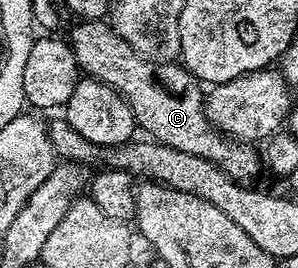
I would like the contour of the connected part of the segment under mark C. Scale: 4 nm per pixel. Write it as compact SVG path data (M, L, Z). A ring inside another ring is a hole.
M77 21L67 34L70 51L77 67L88 78L99 83L105 83L113 91L118 91L125 104L133 114L136 126L146 131L150 140L167 145L171 149L179 149L183 153L191 153L195 157L203 157L238 181L253 181L257 174L263 171L263 159L260 154L252 151L250 144L238 141L212 126L205 118L205 101L198 80L193 78L190 71L185 70L180 62L170 61L156 67L150 60L141 58L132 51L125 41L119 38L112 29L101 21Z

